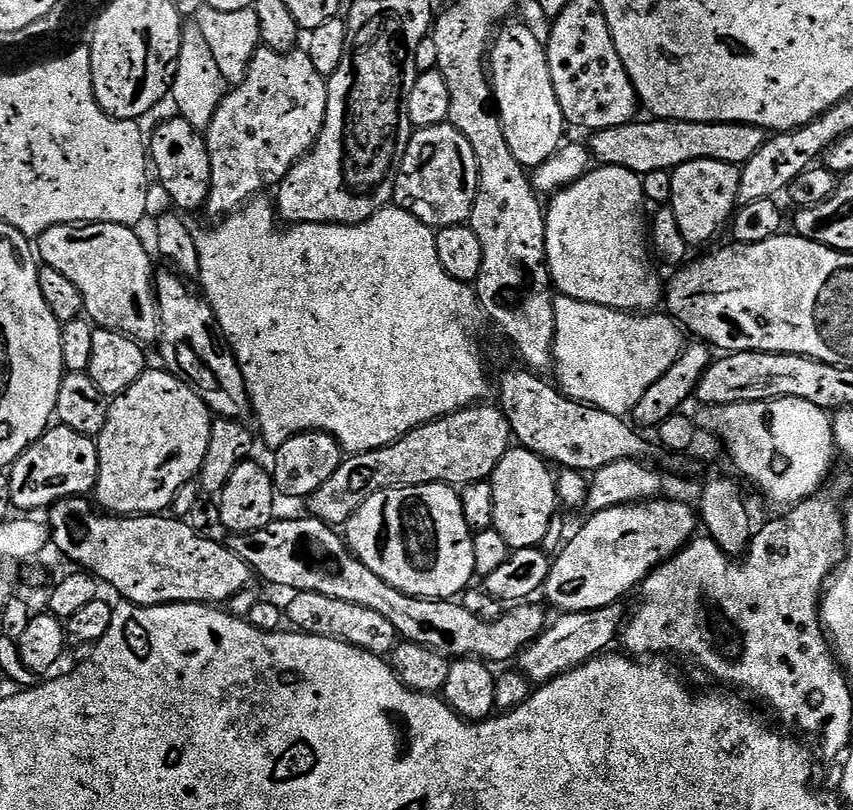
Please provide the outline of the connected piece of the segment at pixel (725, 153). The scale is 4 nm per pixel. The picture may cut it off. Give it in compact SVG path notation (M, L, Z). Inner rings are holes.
M647 118L622 126L610 126L591 133L590 151L593 161L625 168L631 172L663 172L682 166L691 160L717 160L743 166L758 150L762 150L766 133L749 124L711 124L693 120Z

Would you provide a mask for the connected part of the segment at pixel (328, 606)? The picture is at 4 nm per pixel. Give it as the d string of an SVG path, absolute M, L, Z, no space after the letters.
M297 592L291 598L293 600L286 604L286 620L295 631L341 640L381 658L391 657L397 646L398 637L394 626L390 626L390 618L382 618L382 614L375 610L354 606L354 602L342 602L342 598L326 598L326 594L313 592Z

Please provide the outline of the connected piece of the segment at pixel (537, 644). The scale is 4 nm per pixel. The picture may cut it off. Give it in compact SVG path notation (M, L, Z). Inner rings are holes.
M623 603L602 606L598 610L585 612L566 612L557 615L557 620L547 625L544 633L529 644L518 657L519 671L533 685L549 684L554 678L582 666L595 656L607 653L612 643L617 643L618 633L626 623Z

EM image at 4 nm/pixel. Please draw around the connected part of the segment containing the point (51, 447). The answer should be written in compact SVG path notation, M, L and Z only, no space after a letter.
M63 426L49 427L10 465L10 498L13 509L32 514L35 508L47 509L59 500L84 498L95 489L99 478L97 441Z

